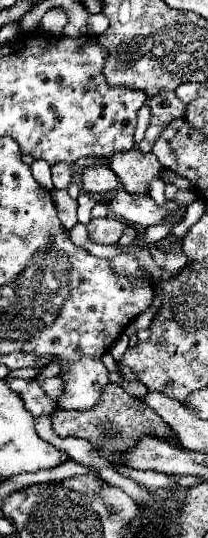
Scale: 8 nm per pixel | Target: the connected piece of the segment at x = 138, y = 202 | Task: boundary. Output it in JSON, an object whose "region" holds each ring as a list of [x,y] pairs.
{"region":[[[119,191],[113,199],[109,209],[125,219],[131,225],[141,225],[141,227],[149,227],[149,225],[159,225],[159,223],[179,223],[183,221],[185,215],[185,207],[181,209],[163,209],[159,207],[149,195],[131,195],[125,191]]]}

